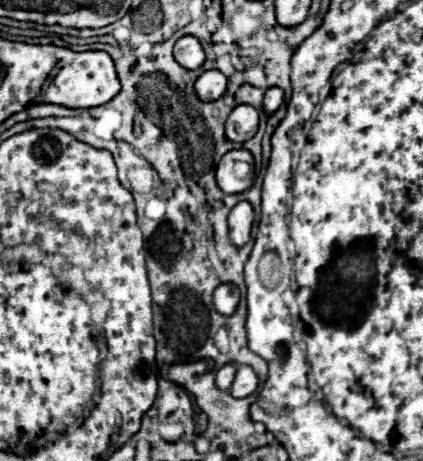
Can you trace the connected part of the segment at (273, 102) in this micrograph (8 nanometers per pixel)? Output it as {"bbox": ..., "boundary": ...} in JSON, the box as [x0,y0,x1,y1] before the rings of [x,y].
{"bbox":[264,88,284,116],"boundary":[[[268,88],[264,94],[264,112],[268,116],[274,114],[282,106],[282,100],[284,100],[284,92],[280,88]]]}

